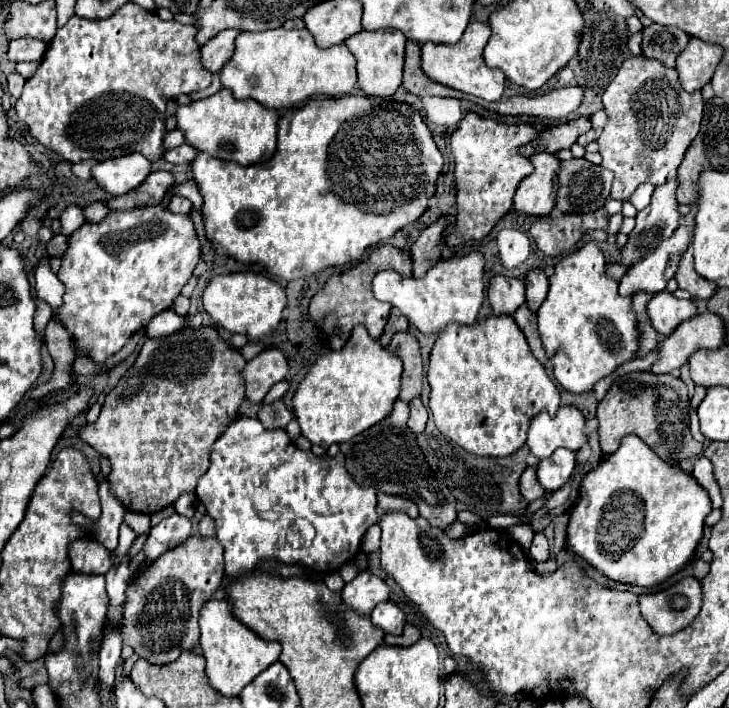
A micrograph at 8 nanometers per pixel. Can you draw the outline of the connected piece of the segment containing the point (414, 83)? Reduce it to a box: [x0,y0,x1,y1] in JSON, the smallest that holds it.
[403,41,467,99]

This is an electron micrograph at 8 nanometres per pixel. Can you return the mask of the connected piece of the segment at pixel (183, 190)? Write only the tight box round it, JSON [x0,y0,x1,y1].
[169,181,201,211]

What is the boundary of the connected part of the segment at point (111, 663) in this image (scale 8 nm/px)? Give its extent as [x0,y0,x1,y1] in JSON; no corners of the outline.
[99,633,121,687]

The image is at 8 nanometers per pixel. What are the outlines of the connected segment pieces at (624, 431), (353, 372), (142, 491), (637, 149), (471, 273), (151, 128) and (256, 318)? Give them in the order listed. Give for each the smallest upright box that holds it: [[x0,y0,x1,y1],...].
[[597,371,703,465],[293,327,403,449],[79,327,247,515],[597,57,703,199],[371,251,485,335],[15,3,211,163],[203,273,287,343]]

